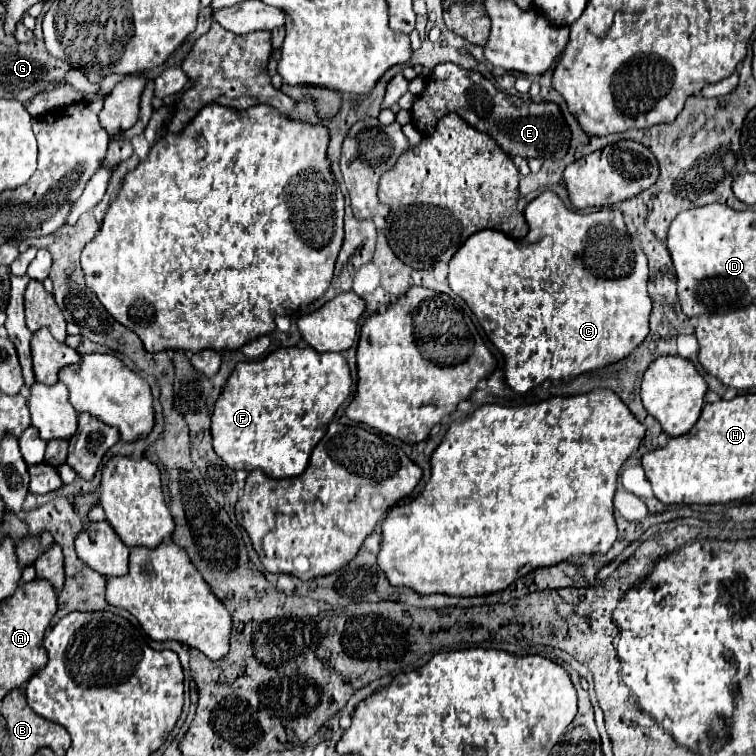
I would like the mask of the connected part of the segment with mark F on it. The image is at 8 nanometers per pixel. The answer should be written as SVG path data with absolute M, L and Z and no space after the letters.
M283 347L255 361L241 361L235 365L227 379L225 391L215 401L211 417L211 437L215 453L231 469L261 469L273 479L297 477L305 471L313 447L327 433L327 425L333 419L339 405L349 397L353 379L341 353L319 353L311 347Z

